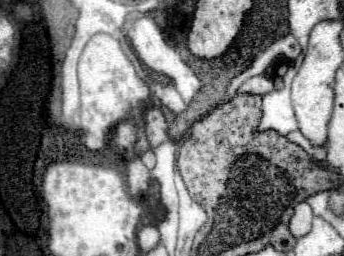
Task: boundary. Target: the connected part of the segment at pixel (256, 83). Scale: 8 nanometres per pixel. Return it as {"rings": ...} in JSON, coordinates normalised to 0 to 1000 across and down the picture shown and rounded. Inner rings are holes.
{"rings":[[[770,293],[730,301],[689,348],[689,363],[741,363],[741,371],[770,371],[782,355],[794,355],[794,316]]]}

